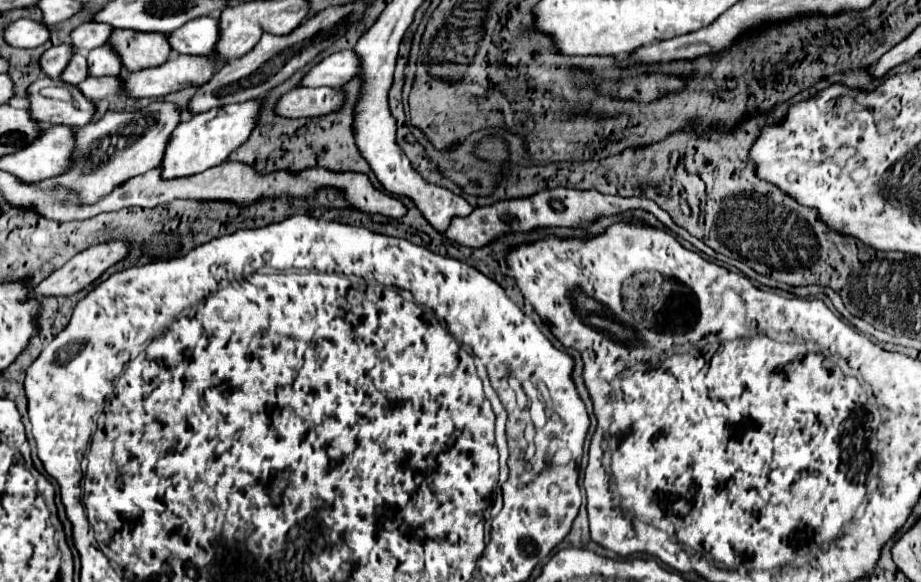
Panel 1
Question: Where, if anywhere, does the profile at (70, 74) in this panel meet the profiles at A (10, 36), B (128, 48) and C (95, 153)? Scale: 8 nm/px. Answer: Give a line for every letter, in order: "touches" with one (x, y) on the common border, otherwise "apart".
A: apart
B: apart
C: apart

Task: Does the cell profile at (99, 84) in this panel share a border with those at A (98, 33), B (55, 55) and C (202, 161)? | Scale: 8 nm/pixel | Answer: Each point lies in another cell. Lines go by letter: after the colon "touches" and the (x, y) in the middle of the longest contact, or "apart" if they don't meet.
A: apart
B: apart
C: apart

